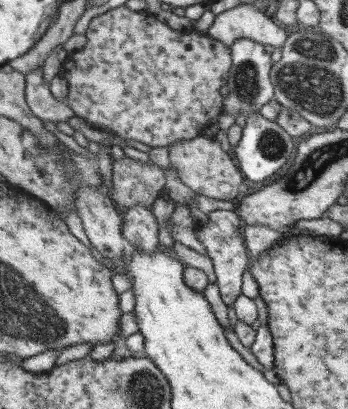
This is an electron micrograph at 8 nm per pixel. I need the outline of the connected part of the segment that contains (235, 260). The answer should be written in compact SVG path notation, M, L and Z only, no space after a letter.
M233 210L209 211L206 223L200 225L196 222L194 226L198 243L205 247L207 256L211 259L216 279L215 285L219 289L221 300L228 307L233 305L233 301L241 294L242 273L251 262L238 227L240 227L240 217Z

